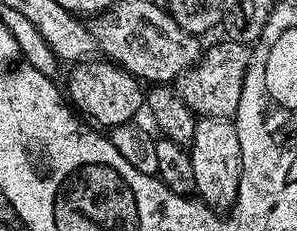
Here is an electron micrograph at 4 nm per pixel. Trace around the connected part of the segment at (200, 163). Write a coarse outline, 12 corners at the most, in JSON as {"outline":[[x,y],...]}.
{"outline":[[200,117],[187,152],[196,195],[232,208],[241,177],[236,123]]}

